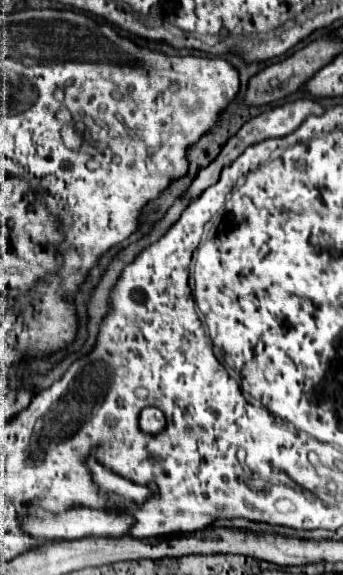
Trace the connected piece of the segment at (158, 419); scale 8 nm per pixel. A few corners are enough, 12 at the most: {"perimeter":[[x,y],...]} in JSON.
{"perimeter":[[157,408],[141,412],[139,426],[147,434],[159,434],[165,416]]}

